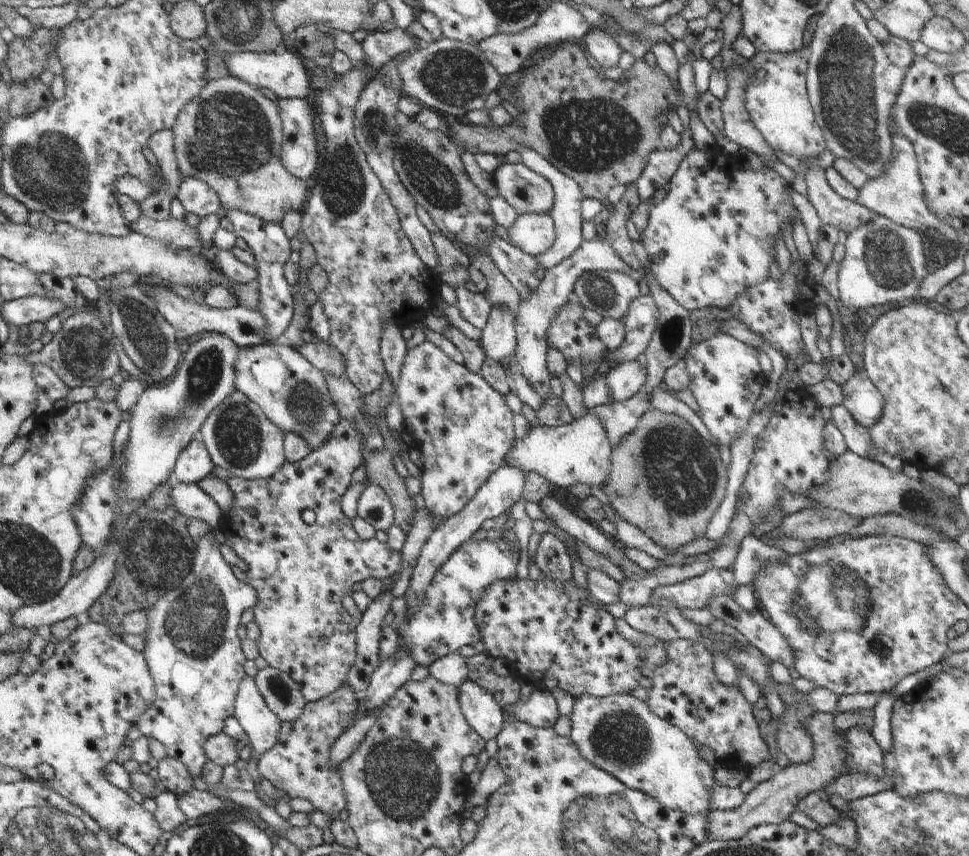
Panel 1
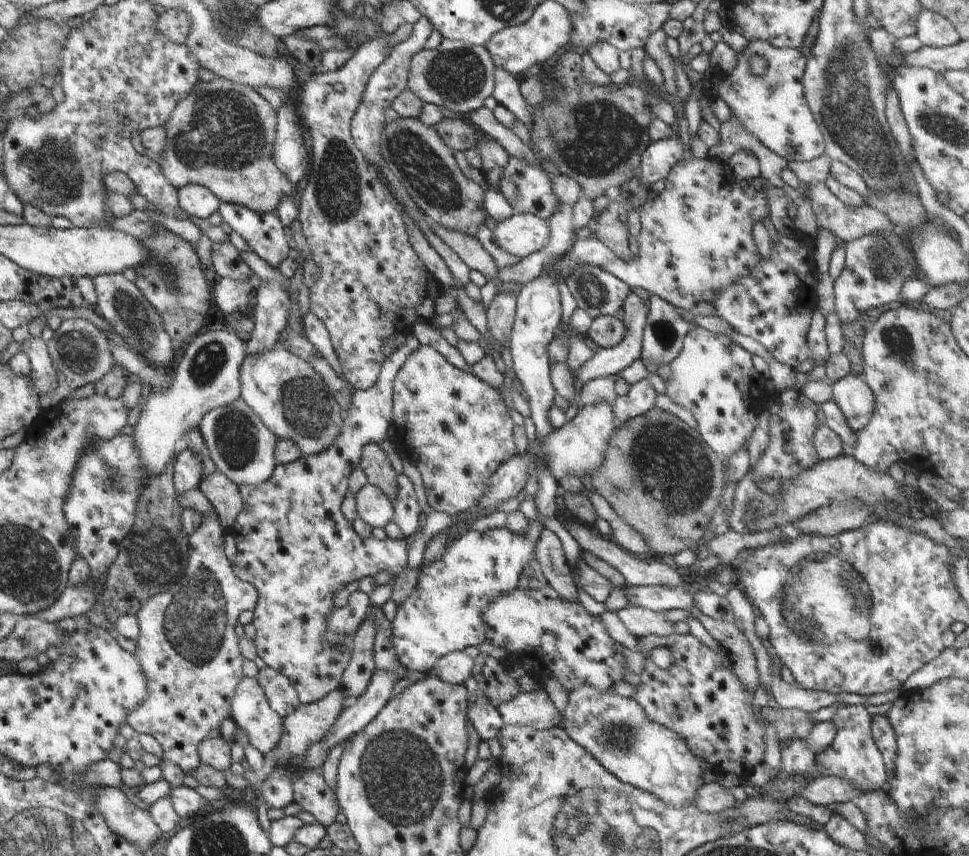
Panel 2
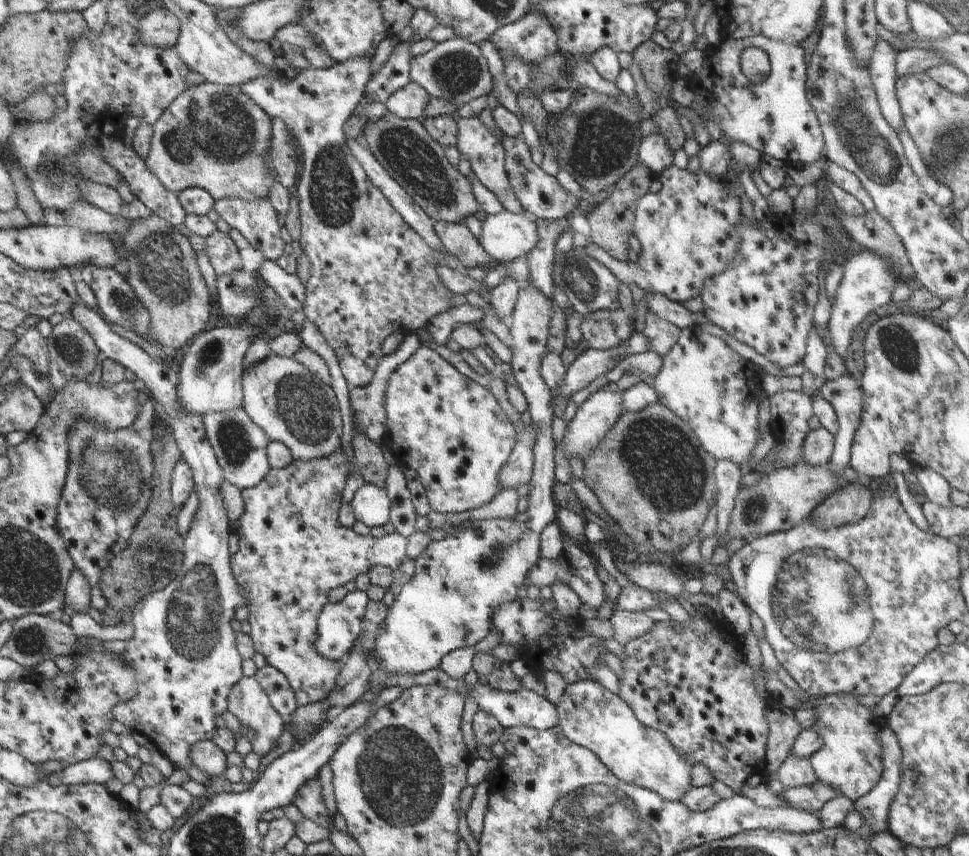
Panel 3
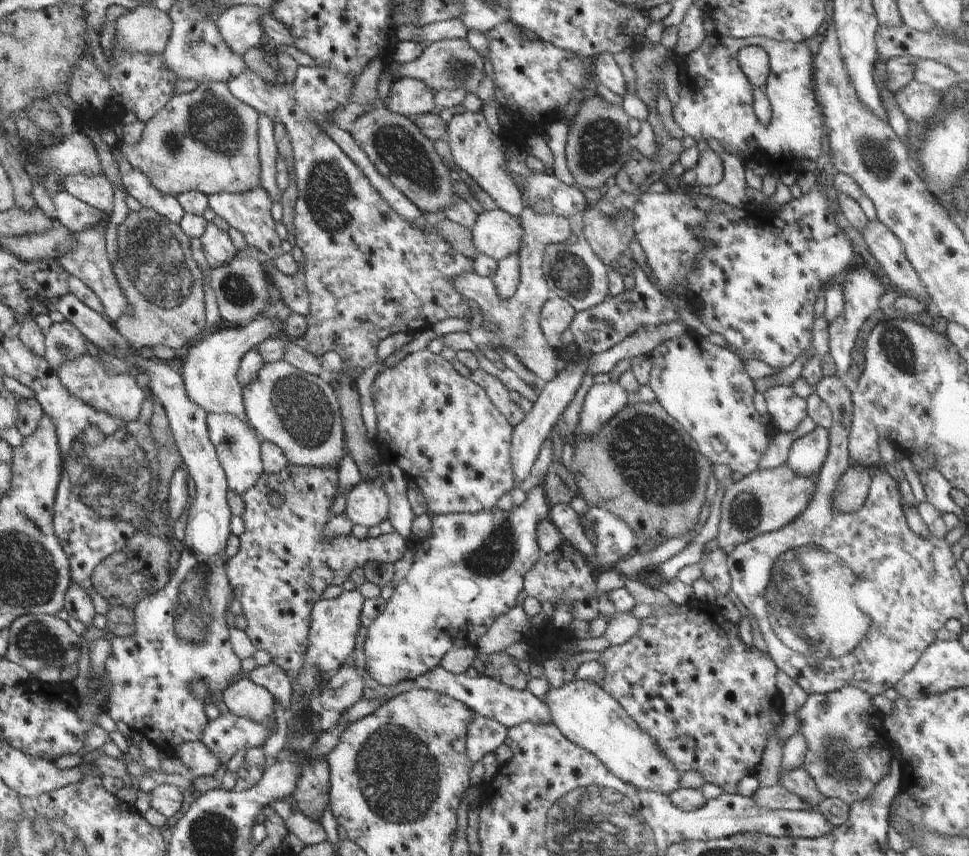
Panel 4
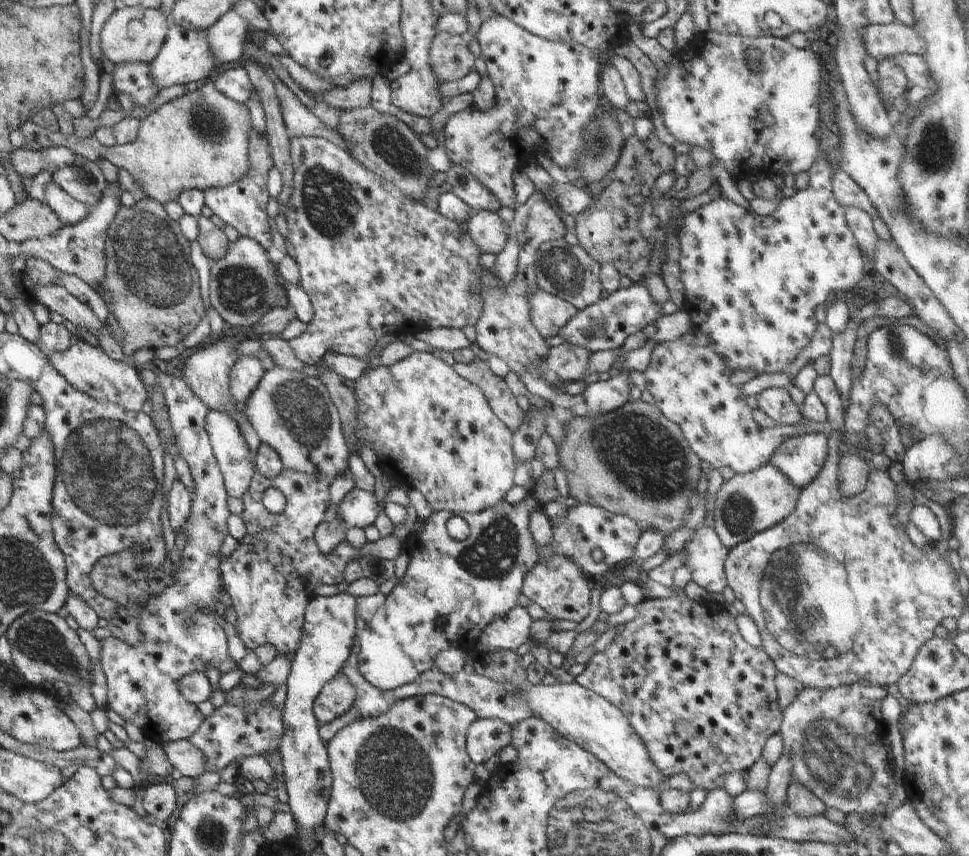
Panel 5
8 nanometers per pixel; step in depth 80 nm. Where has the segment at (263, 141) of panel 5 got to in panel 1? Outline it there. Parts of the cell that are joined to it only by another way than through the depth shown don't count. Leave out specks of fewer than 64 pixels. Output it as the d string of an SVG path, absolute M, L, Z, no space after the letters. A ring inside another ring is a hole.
M225 208L225 215L232 223L236 237L244 239L248 243L251 254L256 258L256 272L258 272L258 294L260 294L260 306L258 312L266 320L266 344L274 344L276 340L285 332L293 318L293 292L284 278L284 264L289 262L291 245L286 232L278 222L264 222L260 218L241 212Z

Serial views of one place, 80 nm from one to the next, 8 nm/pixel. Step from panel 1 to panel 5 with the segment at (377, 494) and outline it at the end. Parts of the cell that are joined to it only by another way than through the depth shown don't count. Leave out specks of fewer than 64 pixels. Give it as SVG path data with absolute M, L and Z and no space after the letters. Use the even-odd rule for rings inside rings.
M354 487L340 501L338 516L348 528L358 526L364 529L374 524L382 509L384 506L378 501L374 492Z

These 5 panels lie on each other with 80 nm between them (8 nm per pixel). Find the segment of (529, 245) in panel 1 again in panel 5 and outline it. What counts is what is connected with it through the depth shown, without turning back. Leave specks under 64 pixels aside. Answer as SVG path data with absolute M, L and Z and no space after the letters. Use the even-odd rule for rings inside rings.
M490 211L473 212L466 227L480 252L496 256L504 250L511 232L509 223Z

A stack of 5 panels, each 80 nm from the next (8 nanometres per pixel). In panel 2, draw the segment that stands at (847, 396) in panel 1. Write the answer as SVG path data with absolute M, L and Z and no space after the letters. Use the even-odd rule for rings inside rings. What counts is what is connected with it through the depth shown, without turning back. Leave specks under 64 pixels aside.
M848 374L832 383L832 401L844 414L846 424L854 434L862 431L874 412L874 394L862 376Z

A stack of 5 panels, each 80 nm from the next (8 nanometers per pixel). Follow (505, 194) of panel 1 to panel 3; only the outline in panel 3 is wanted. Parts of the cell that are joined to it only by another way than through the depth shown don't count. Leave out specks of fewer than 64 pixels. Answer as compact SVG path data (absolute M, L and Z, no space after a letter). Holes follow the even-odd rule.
M504 136L501 139L502 148L505 154L505 170L508 181L514 196L529 214L534 214L536 218L541 220L548 219L564 219L578 207L579 194L573 195L566 192L558 182L558 179L552 175L548 175L540 166L537 166L531 160L531 151L527 144L519 137Z

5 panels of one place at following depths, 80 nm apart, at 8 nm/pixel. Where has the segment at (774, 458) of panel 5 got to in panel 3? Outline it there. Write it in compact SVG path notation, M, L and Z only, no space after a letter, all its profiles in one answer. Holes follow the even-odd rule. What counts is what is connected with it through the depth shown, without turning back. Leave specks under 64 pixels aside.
M826 428L809 431L802 442L802 456L800 456L798 465L824 466L832 456L833 447L834 435Z

